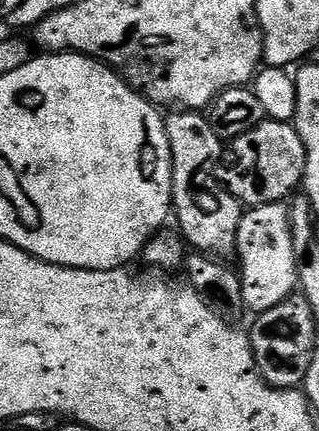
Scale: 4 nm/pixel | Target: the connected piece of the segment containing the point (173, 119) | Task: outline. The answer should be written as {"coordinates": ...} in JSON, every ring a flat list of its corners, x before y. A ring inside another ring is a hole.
{"coordinates":[[177,109,165,119,165,132,169,134,169,148,173,154,173,209,175,223,181,226,184,242,194,252,228,260,237,250,237,230,243,214,242,203,236,199,220,178,213,176,213,162,223,155,223,140,215,133,208,118,200,111]]}

